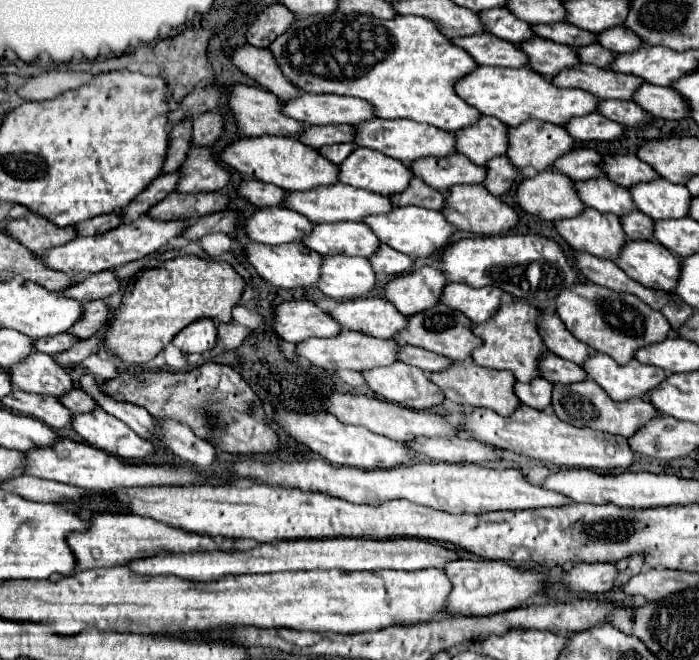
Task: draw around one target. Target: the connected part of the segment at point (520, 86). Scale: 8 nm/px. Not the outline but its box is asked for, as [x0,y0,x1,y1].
[455,66,597,126]

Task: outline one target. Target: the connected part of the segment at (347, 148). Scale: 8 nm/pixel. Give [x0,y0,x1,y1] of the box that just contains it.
[319,144,353,164]

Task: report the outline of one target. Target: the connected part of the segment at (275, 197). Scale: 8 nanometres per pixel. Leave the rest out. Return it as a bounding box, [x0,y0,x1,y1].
[239,180,287,208]

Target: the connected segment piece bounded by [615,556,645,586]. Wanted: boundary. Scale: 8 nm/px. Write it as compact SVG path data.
M629 556L627 560L619 560L619 562L617 562L617 568L621 570L621 576L617 578L615 586L627 584L627 580L629 580L631 576L635 576L635 574L639 574L639 572L643 570L643 564L645 564L643 556Z

